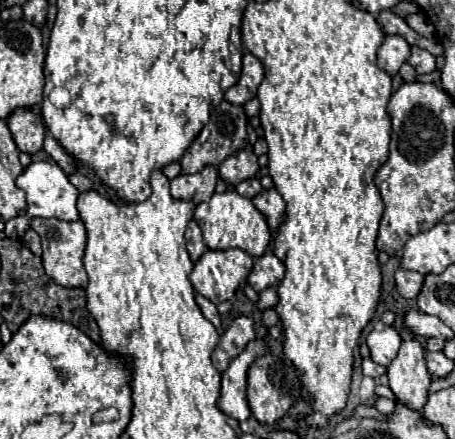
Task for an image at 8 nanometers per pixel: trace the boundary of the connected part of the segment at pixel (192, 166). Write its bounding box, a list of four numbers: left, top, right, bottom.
[181,101,247,175]

